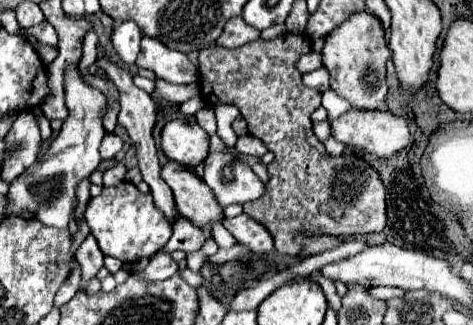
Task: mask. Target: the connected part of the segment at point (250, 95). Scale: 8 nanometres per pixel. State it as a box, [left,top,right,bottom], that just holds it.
[200,34,386,256]

